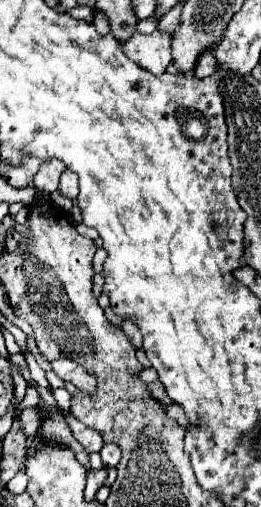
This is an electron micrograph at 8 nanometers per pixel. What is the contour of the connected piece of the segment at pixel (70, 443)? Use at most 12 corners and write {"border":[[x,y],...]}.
{"border":[[55,407],[43,423],[43,439],[67,445],[79,463],[87,465],[89,455],[75,441],[63,417]]}

